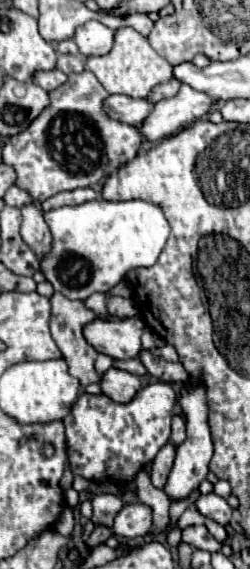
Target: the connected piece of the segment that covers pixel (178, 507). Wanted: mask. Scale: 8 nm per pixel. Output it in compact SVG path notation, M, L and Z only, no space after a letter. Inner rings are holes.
M196 489L186 500L179 502L172 502L170 505L170 529L176 528L178 518L185 512L185 510L198 499L200 492Z

